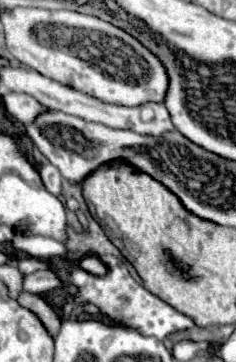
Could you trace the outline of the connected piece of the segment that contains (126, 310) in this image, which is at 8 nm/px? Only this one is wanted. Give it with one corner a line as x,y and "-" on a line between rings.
104,255
100,259
110,269
110,273
104,275
104,277
90,275
90,273
82,271
78,265
72,265
72,269
70,269
70,287
76,289
76,293
72,293
70,299
74,301
74,305
78,305
78,307
96,305
106,319
110,319
110,321
120,319
126,329
136,329
144,337
156,337
160,341
164,341
172,333
178,333
178,331
184,331
184,329
192,329
194,327
194,321
192,319
188,319
186,315
182,315
174,307
168,307
168,303
164,303
162,299
154,297
140,283
136,283
132,279
132,275
128,273
126,265
120,259
116,259
112,255

